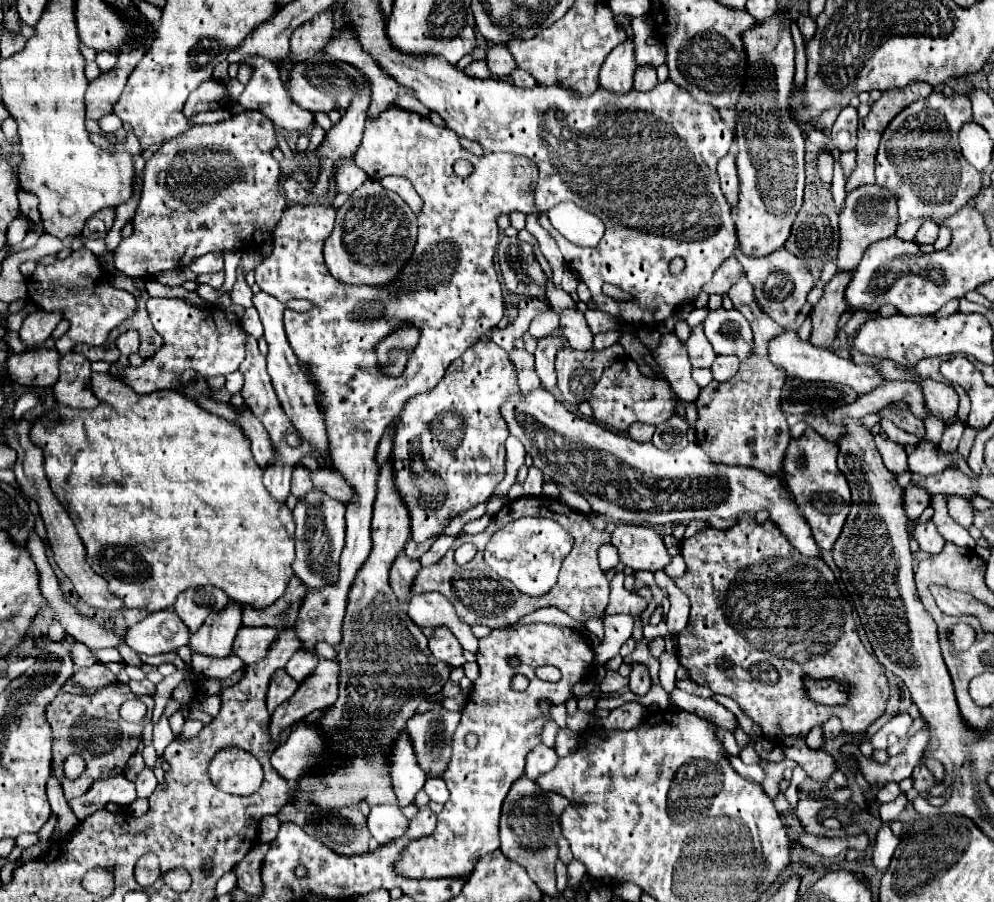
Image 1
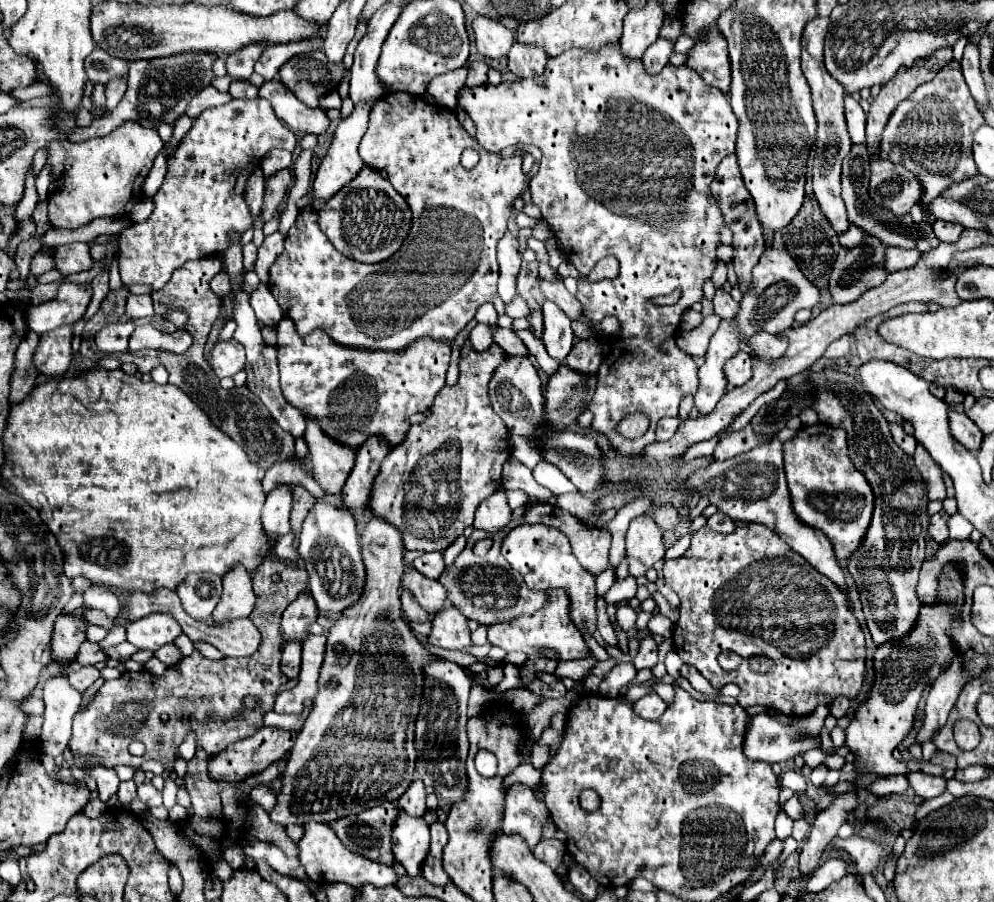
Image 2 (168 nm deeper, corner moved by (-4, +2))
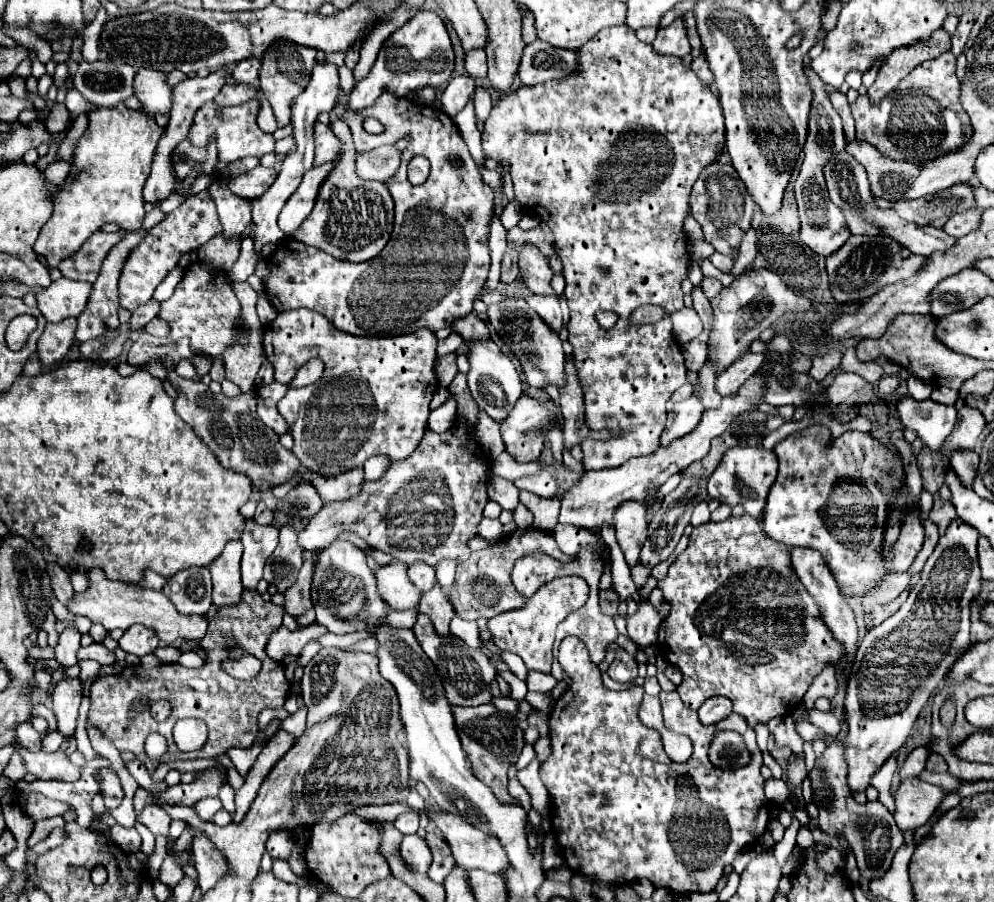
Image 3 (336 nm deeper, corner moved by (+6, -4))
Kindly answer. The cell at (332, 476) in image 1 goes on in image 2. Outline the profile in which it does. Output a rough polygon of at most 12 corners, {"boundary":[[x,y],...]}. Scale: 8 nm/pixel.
{"boundary":[[272,465],[262,481],[266,495],[278,485],[302,485],[316,499],[326,495],[300,465]]}

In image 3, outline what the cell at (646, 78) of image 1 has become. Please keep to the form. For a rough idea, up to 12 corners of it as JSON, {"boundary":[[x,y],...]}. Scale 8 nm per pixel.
{"boundary":[[682,17],[658,29],[652,47],[660,55],[688,55]]}

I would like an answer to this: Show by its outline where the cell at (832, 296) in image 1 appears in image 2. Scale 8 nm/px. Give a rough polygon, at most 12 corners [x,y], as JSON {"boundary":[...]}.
{"boundary":[[864,235],[840,249],[830,293],[834,303],[856,301],[888,277],[886,247]]}

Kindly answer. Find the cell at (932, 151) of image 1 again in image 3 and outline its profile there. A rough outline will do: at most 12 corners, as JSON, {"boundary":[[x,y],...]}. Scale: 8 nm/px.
{"boundary":[[952,53],[850,107],[856,137],[930,163],[970,143]]}

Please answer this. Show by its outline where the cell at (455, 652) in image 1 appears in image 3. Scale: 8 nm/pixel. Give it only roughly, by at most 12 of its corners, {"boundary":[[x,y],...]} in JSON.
{"boundary":[[436,583],[420,599],[438,635],[450,635],[454,609]]}

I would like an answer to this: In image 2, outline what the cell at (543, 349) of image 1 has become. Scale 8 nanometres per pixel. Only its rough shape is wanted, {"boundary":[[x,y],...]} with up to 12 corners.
{"boundary":[[544,301],[544,345],[562,361],[574,333],[568,315]]}

